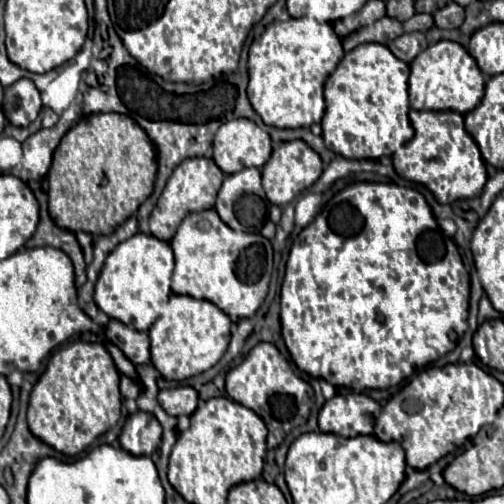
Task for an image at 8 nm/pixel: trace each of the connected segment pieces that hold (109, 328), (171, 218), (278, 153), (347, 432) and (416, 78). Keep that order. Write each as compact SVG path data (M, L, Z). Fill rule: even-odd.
M112 319L112 321L106 325L106 337L108 337L108 341L112 341L116 347L120 347L122 353L124 353L134 365L150 363L150 339L148 339L148 333L130 329L130 327L126 327L124 323Z
M194 157L188 161L182 161L172 177L168 179L152 215L150 215L150 231L156 239L162 241L170 241L172 235L176 233L176 227L180 225L180 221L188 215L188 213L200 213L204 209L212 209L214 201L216 201L216 193L220 189L224 181L224 173L216 167L216 163L212 159L204 159L204 157Z
M300 139L286 141L286 143L280 143L280 145L274 147L268 165L264 165L264 169L262 169L262 187L264 187L266 197L268 197L268 201L272 205L284 207L298 193L312 187L314 181L320 177L320 173L322 173L322 161L320 161L320 157L318 157L318 153L314 149L310 149Z
M336 395L324 403L318 415L320 431L334 433L340 437L356 437L356 435L372 435L374 421L380 413L380 405L362 395Z
M438 41L410 63L410 105L420 111L472 111L484 95L484 77L470 53L454 41Z

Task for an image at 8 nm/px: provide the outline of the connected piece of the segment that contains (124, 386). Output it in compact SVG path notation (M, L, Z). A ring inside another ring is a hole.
M120 377L120 393L124 399L136 399L138 397L138 385L130 377Z

